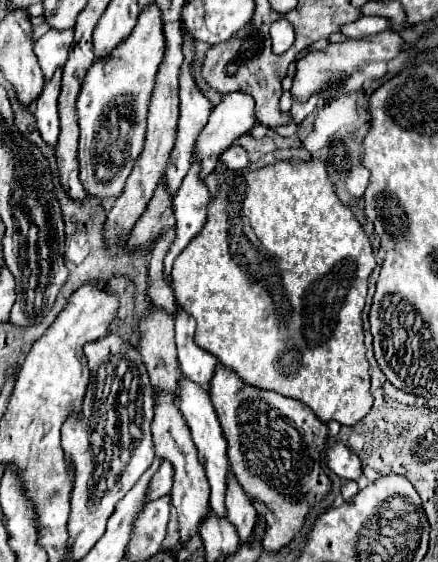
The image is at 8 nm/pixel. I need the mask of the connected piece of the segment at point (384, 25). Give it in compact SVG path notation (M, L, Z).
M361 16L361 20L355 20L343 28L343 34L351 38L363 38L363 36L375 36L379 32L389 32L391 20L381 16Z

